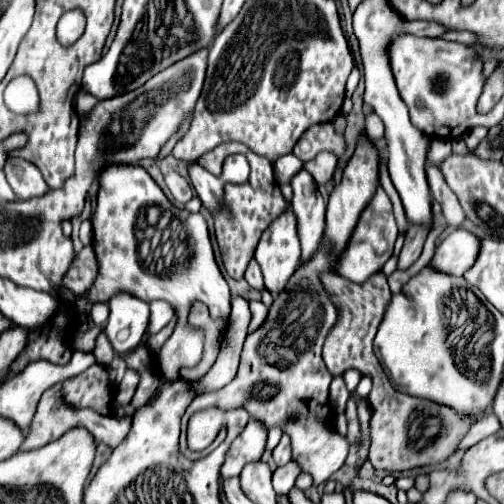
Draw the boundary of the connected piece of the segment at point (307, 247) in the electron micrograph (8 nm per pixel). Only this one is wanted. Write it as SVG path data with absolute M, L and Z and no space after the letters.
M298 171L292 181L292 209L298 217L298 235L302 243L302 259L312 257L318 249L320 235L324 229L324 211L326 203L318 193L318 185L308 171Z

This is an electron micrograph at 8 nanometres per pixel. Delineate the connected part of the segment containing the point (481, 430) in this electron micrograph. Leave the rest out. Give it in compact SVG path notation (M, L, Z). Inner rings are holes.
M494 413L484 415L482 419L478 419L478 421L470 427L470 431L466 433L466 437L458 443L458 449L456 449L456 451L466 451L466 449L470 449L472 445L476 445L476 443L482 441L484 437L496 433L498 429L500 429L500 423L498 423L496 415L494 415Z

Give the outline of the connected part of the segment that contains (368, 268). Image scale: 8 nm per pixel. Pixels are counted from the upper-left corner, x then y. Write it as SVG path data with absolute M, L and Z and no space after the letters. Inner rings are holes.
M378 187L376 195L362 211L340 263L336 263L336 273L344 275L352 283L364 283L364 279L368 279L372 273L380 271L384 267L384 263L390 259L396 237L398 237L398 229L396 229L396 221L394 221L394 213L392 213L392 201L386 195L386 191L382 187Z

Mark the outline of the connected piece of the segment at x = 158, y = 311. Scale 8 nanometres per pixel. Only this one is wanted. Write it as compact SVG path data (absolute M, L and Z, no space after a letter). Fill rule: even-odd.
M152 301L150 303L150 333L158 333L162 327L168 325L168 321L172 319L174 311L172 307L168 307L168 303L164 301Z

